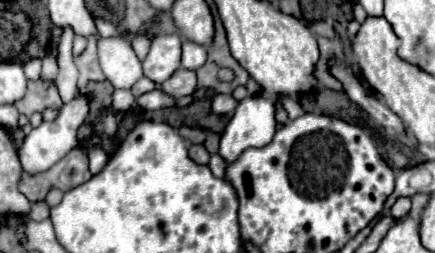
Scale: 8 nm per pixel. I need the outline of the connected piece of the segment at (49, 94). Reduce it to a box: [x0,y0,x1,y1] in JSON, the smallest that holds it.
[18,80,62,116]

